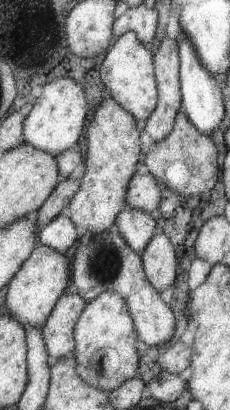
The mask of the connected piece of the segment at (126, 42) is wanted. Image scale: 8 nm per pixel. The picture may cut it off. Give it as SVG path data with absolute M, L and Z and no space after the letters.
M125 32L115 40L111 50L105 54L101 62L101 82L103 92L109 92L109 96L127 110L135 120L147 120L151 112L155 112L159 104L159 90L155 82L155 62L151 60L151 52L139 42L139 38L133 32Z

